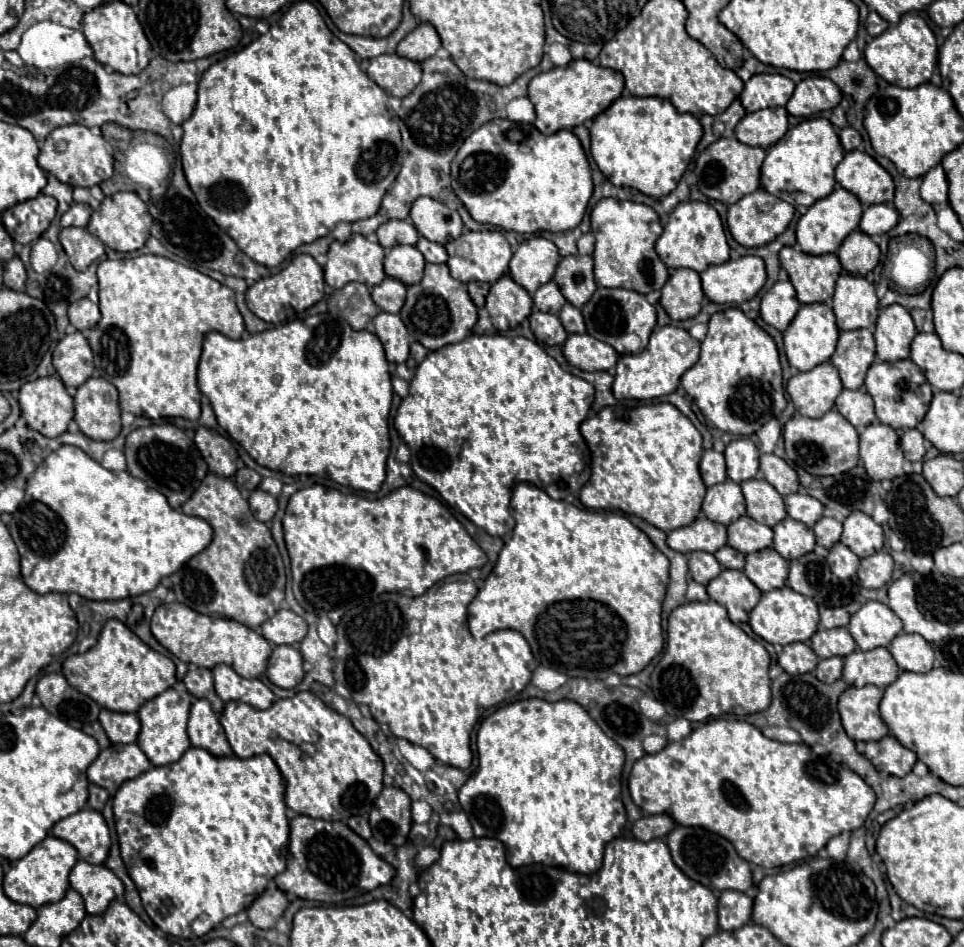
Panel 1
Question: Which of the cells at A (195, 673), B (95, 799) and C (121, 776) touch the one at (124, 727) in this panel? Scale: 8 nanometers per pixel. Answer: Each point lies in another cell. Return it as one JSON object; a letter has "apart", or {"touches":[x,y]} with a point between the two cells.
{"A":"apart","B":"apart","C":{"touches":[124,743]}}

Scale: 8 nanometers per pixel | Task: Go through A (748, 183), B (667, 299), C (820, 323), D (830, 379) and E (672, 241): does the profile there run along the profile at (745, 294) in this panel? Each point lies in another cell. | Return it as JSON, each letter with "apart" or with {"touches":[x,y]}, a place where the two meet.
{"A":"apart","B":{"touches":[702,287]},"C":"apart","D":"apart","E":{"touches":[714,264]}}

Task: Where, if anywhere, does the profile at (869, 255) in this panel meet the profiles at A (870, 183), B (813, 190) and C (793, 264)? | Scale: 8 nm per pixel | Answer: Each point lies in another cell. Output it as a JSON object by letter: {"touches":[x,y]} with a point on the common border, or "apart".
{"A":"apart","B":"apart","C":{"touches":[839,261]}}

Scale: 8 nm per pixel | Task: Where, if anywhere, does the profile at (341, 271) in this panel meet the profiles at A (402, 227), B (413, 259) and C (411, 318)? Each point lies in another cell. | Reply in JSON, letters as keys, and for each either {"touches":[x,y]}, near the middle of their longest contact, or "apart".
{"A":{"touches":[380,244]},"B":{"touches":[383,263]},"C":"apart"}

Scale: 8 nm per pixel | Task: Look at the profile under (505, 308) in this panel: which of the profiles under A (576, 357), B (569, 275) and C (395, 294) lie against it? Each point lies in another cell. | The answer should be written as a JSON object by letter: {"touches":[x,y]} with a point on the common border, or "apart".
{"A":"apart","B":"apart","C":"apart"}

